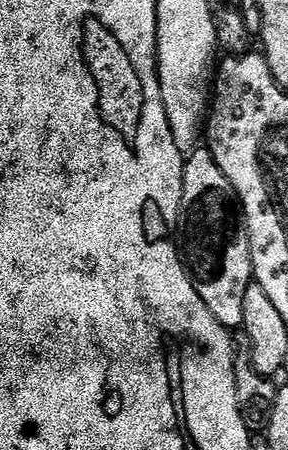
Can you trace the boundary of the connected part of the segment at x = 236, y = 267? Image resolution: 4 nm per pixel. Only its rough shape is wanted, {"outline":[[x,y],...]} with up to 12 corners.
{"outline":[[210,151],[183,165],[173,239],[209,313],[243,325],[237,196]]}

